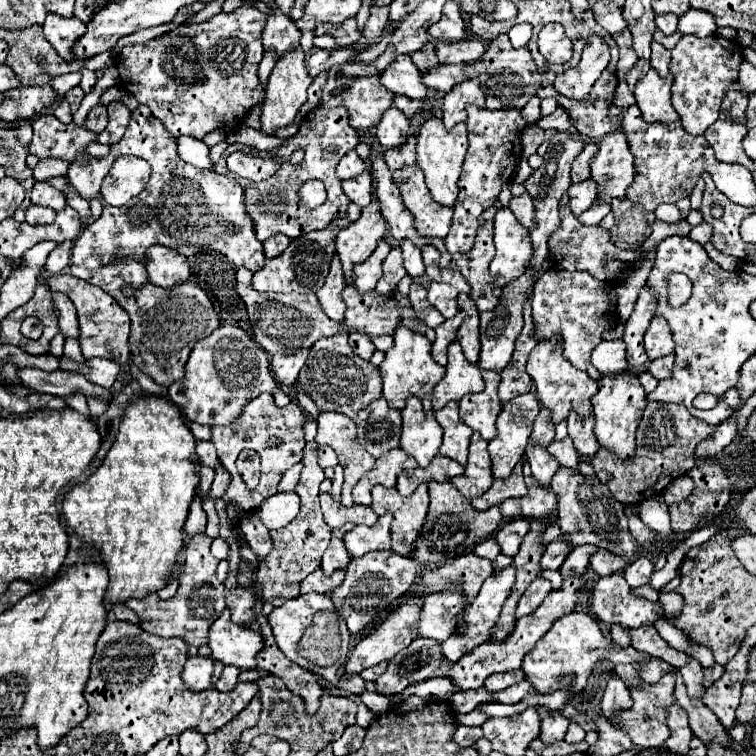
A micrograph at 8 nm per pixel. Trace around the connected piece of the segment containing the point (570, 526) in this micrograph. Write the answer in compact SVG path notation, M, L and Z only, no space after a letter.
M559 467L555 479L551 479L551 489L559 501L559 517L557 523L549 525L547 531L543 533L543 543L549 543L559 537L571 537L571 545L593 543L593 545L603 545L607 551L615 555L625 555L629 559L635 557L639 545L629 533L625 509L611 495L607 485L603 485L597 477L585 477L579 471Z

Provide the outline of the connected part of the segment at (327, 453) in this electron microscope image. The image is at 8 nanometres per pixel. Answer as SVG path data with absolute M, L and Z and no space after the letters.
M319 447L319 465L323 469L327 467L337 467L337 455L331 447Z

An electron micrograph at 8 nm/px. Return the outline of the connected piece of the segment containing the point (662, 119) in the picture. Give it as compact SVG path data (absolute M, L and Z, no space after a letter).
M653 69L641 77L633 89L641 115L647 123L671 123L677 121L677 111L671 105L673 77L659 77Z

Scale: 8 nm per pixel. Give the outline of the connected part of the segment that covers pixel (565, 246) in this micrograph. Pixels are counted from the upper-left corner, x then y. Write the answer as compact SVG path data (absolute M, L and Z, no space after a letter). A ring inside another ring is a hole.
M567 193L560 199L559 217L561 217L561 223L549 237L549 253L551 253L553 265L561 267L561 269L567 269L567 271L587 271L587 273L591 273L593 277L597 277L601 281L621 281L621 279L629 277L635 269L639 269L639 265L643 263L645 255L661 239L671 237L671 235L689 235L689 231L691 231L691 225L687 221L677 221L677 223L655 221L651 237L645 241L645 245L639 251L621 251L619 247L615 247L611 243L609 231L605 231L599 225L587 227L587 225L579 223L579 219L569 209L569 196Z

